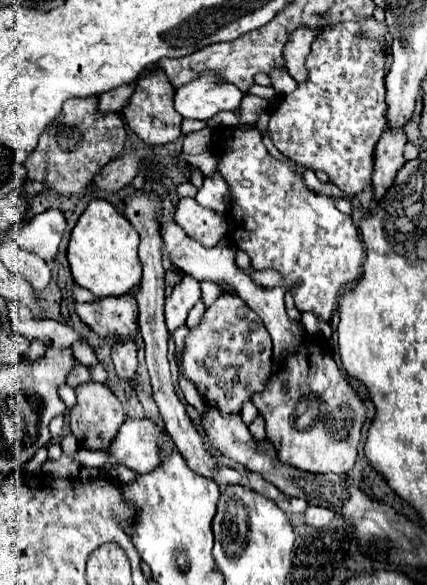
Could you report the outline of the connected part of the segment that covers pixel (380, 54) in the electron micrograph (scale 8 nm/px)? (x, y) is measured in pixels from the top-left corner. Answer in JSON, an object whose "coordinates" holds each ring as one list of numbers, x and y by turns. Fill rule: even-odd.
{"coordinates":[[375,18,363,22,341,22,325,30,307,56,309,80,287,96,279,98,279,106,271,112,269,134,275,148,311,170,323,170,329,180,347,194,359,194,371,184,373,148,385,130,385,68,387,68,387,28]]}

